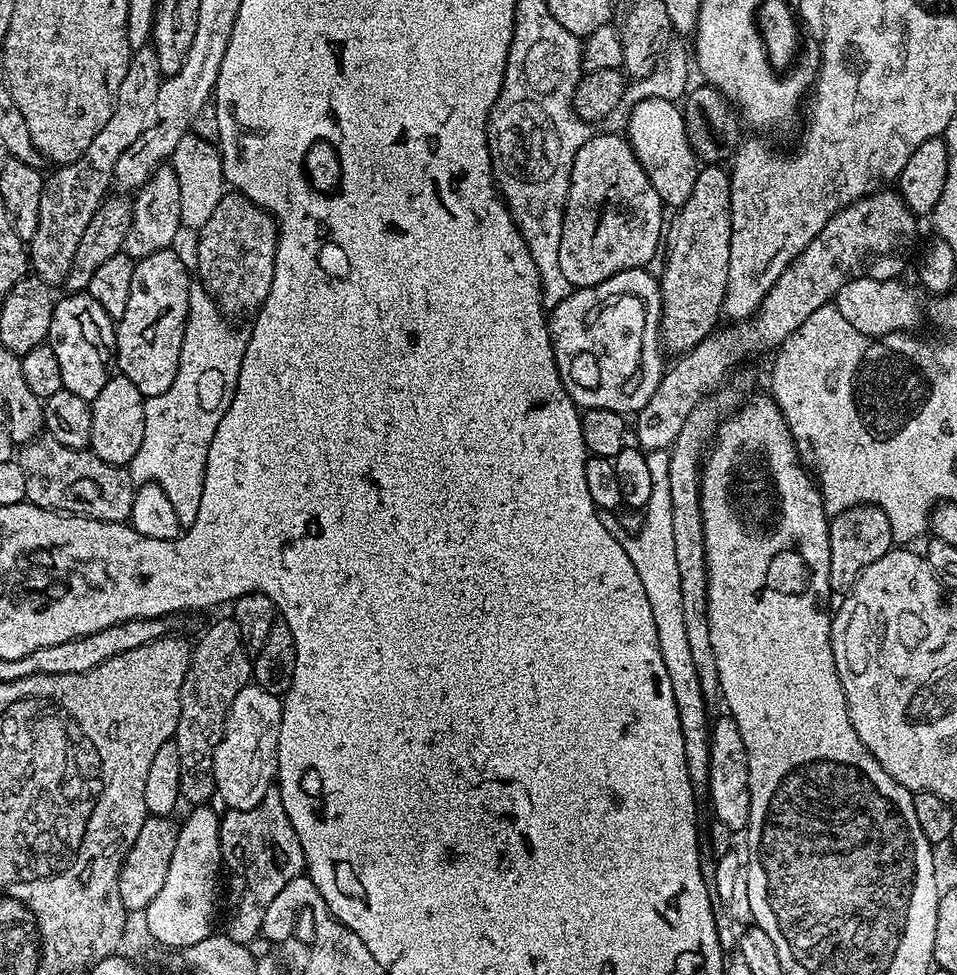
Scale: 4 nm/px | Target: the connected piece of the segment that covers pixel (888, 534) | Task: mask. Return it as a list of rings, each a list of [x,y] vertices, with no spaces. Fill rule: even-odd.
[[[859,504],[840,512],[828,521],[830,534],[830,586],[833,593],[847,594],[862,570],[870,562],[878,562],[882,554],[892,551],[892,527],[881,508],[874,504]]]

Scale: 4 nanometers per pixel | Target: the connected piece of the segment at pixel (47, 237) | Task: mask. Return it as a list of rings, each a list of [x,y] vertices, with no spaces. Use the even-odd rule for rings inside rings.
[[[150,46],[135,49],[132,61],[128,63],[126,78],[122,78],[122,86],[118,86],[116,105],[110,114],[110,122],[106,122],[106,126],[102,126],[102,130],[98,130],[98,134],[94,134],[94,142],[90,142],[90,146],[86,146],[86,154],[82,154],[82,158],[69,164],[59,165],[55,169],[56,173],[45,179],[42,190],[42,206],[38,210],[38,230],[34,230],[34,238],[27,245],[27,249],[31,271],[49,286],[63,285],[64,280],[70,274],[74,262],[74,250],[78,250],[78,242],[82,242],[82,233],[86,230],[86,222],[90,222],[90,218],[94,218],[94,214],[104,203],[110,192],[108,187],[113,187],[118,158],[122,158],[124,151],[130,146],[134,146],[135,140],[143,132],[150,130],[150,126],[154,126],[161,79],[162,73],[158,66],[156,51]]]

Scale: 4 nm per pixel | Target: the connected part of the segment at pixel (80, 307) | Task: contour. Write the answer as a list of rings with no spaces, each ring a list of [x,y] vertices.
[[[87,291],[64,294],[52,305],[50,330],[47,344],[58,358],[62,369],[62,382],[70,394],[92,401],[102,394],[110,373],[114,368],[114,349],[116,347],[116,330],[114,321],[102,310],[102,306]]]

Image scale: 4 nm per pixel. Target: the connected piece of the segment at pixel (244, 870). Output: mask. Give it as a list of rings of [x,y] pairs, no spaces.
[[[273,786],[266,790],[266,798],[262,798],[262,802],[258,802],[258,806],[254,806],[254,810],[246,810],[245,812],[225,811],[220,817],[220,859],[222,861],[223,871],[228,876],[228,917],[224,920],[223,931],[228,934],[234,942],[251,945],[252,939],[257,939],[262,930],[262,918],[266,918],[266,909],[270,907],[270,902],[274,902],[274,897],[282,890],[282,886],[286,886],[286,882],[290,882],[294,877],[301,875],[305,871],[304,851],[298,842],[298,834],[294,834],[294,826],[290,826],[290,818],[286,814],[286,806],[282,806],[282,798],[280,797],[279,787]]]

